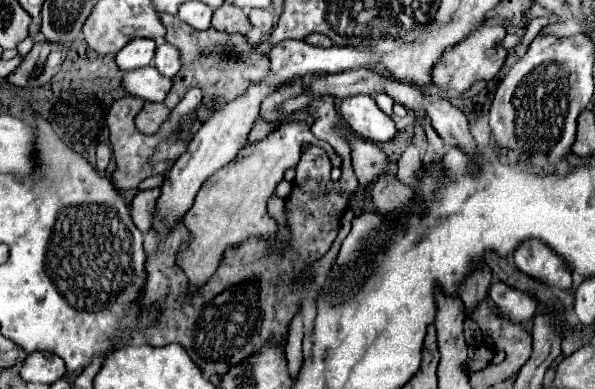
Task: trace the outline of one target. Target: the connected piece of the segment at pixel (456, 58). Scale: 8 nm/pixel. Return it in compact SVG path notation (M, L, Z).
M483 24L481 28L477 28L475 32L471 32L465 40L461 40L455 46L447 48L443 52L443 56L439 58L439 62L431 70L431 84L435 88L439 88L441 92L457 92L457 94L463 94L475 82L495 78L497 72L501 70L505 58L507 58L507 50L503 46L499 46L499 42L501 42L501 38L505 34L507 34L505 26L489 26L489 24Z

